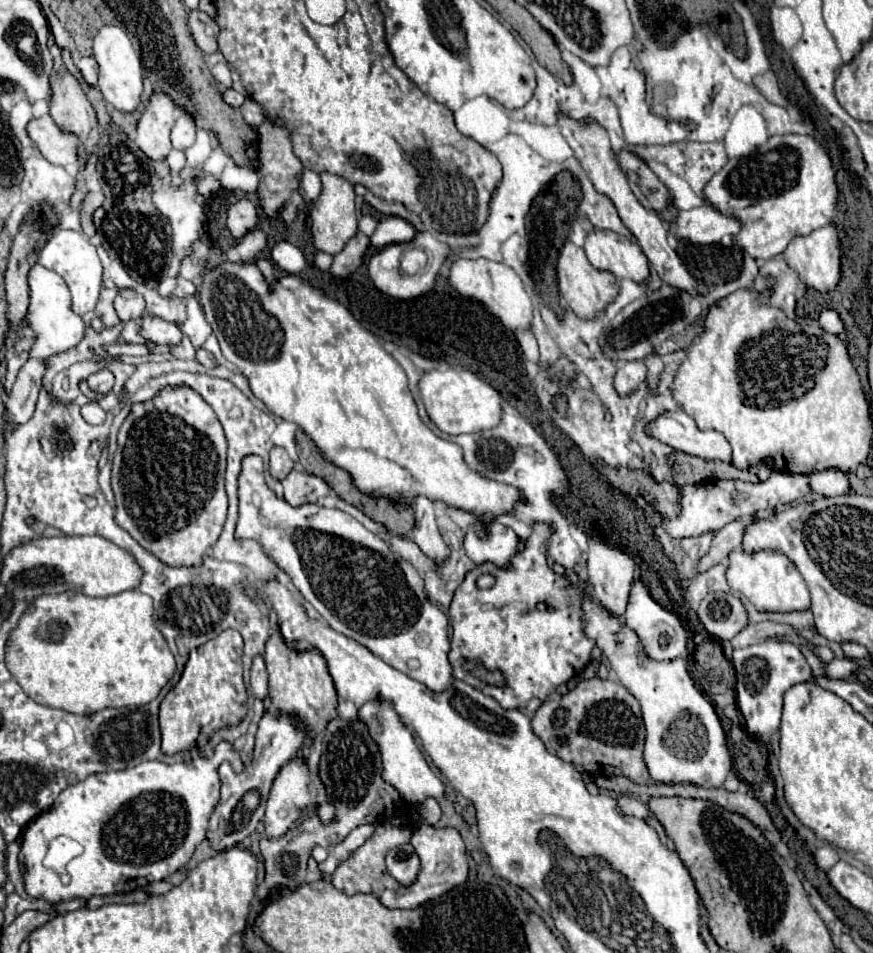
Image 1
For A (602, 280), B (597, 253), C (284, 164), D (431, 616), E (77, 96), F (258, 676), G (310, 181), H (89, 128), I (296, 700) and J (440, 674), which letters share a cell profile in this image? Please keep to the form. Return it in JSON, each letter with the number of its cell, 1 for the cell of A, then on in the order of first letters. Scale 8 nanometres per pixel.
{"A":1,"B":2,"C":3,"D":4,"E":5,"F":6,"G":7,"H":5,"I":8,"J":4}

